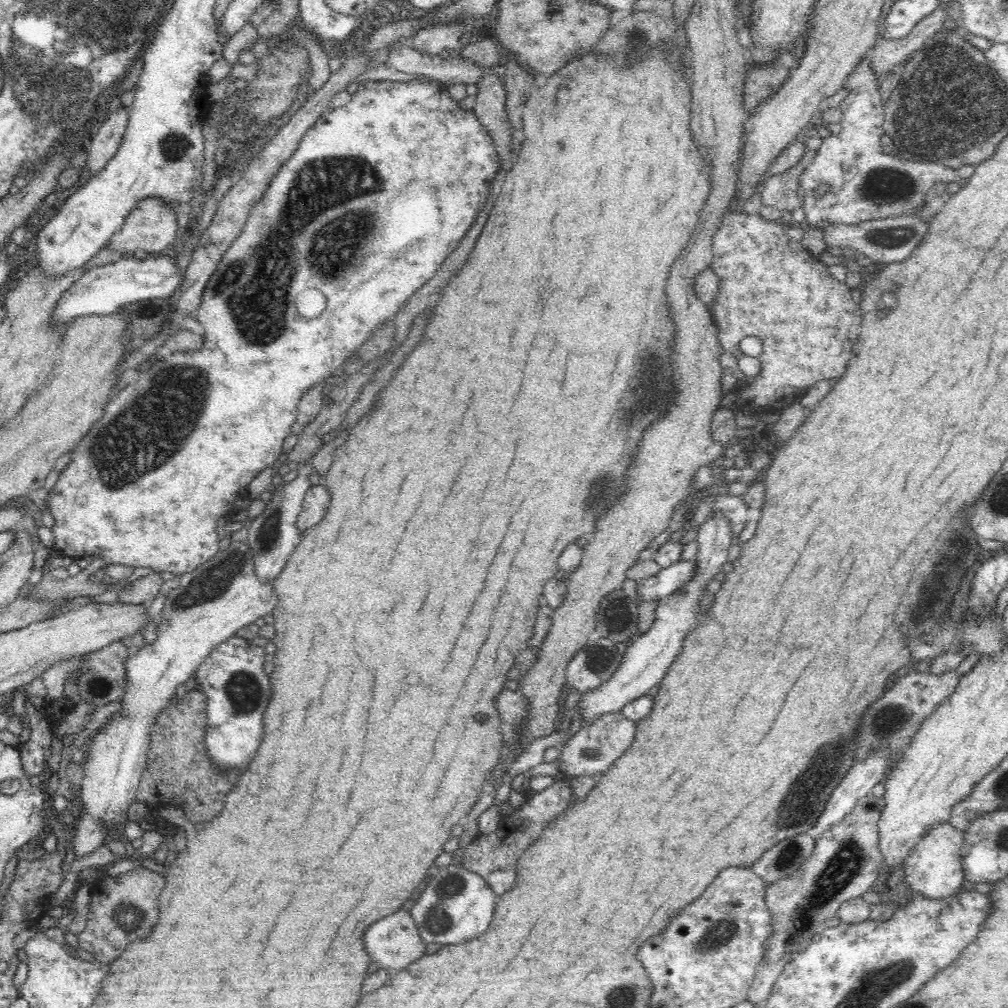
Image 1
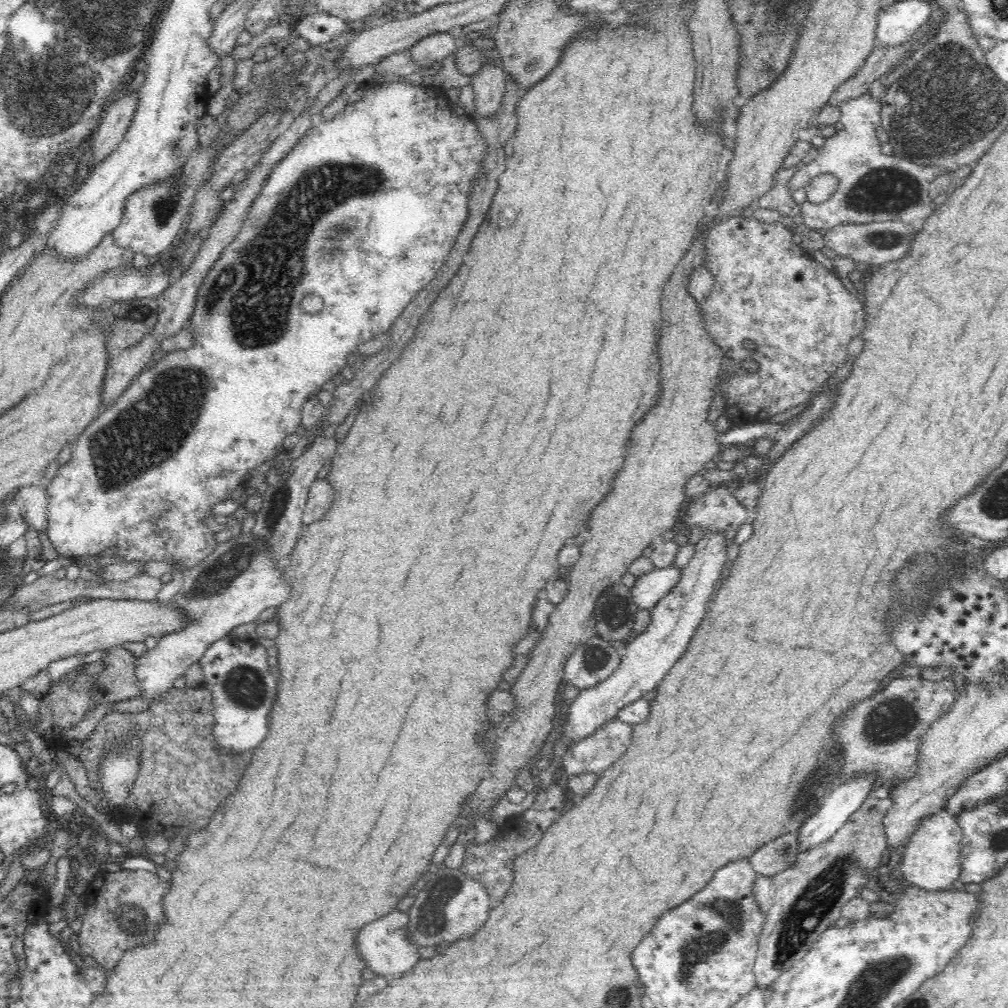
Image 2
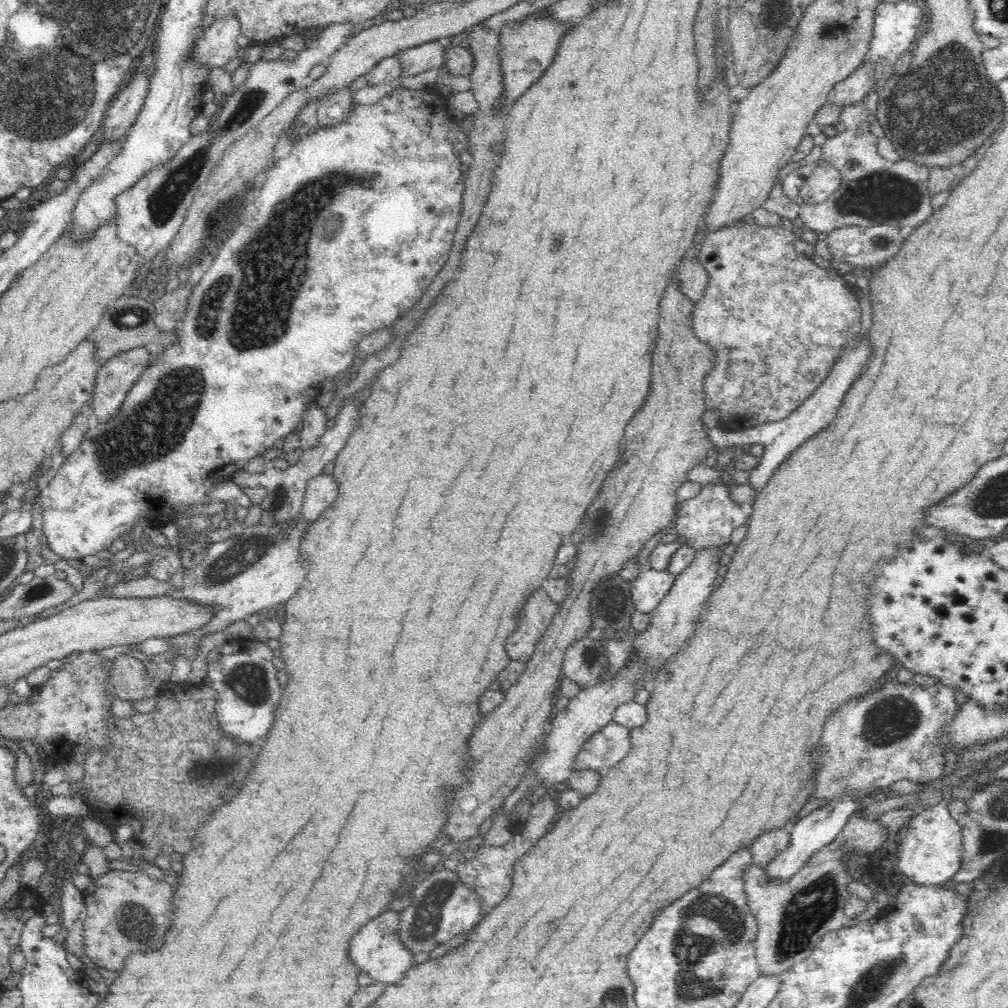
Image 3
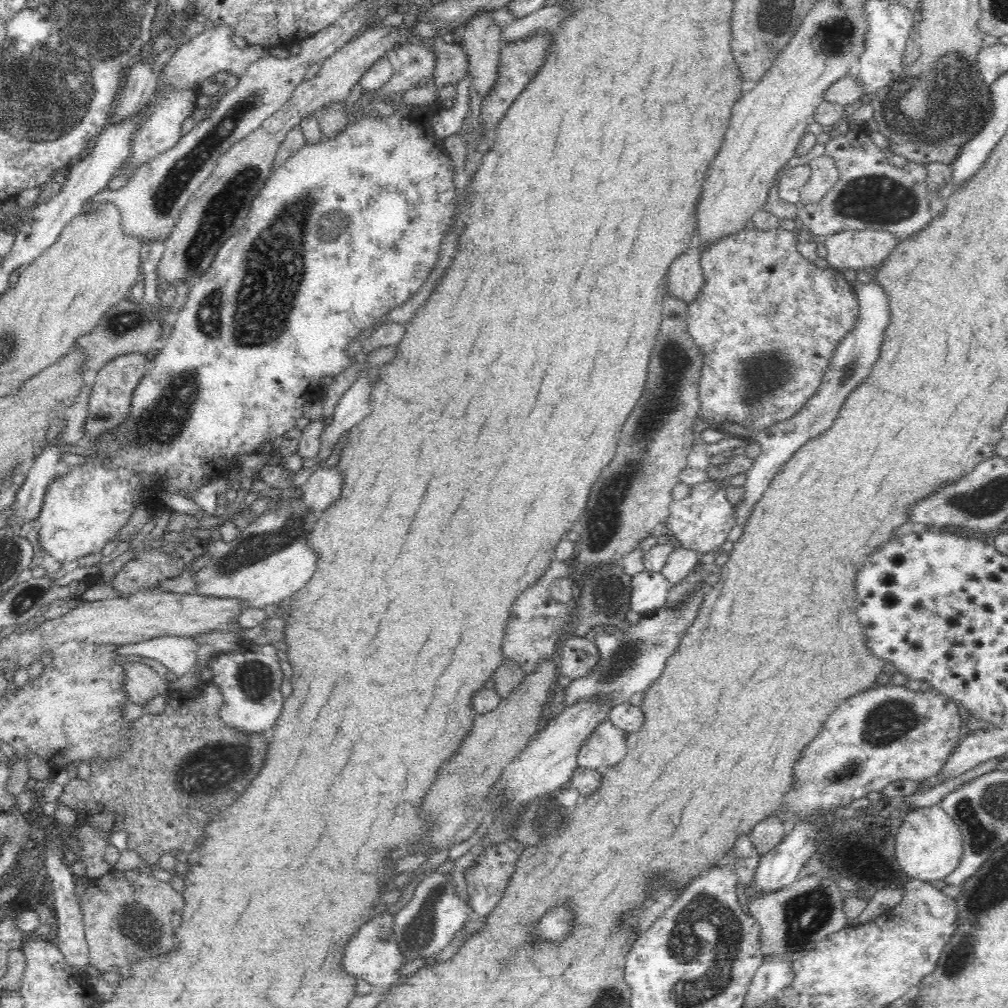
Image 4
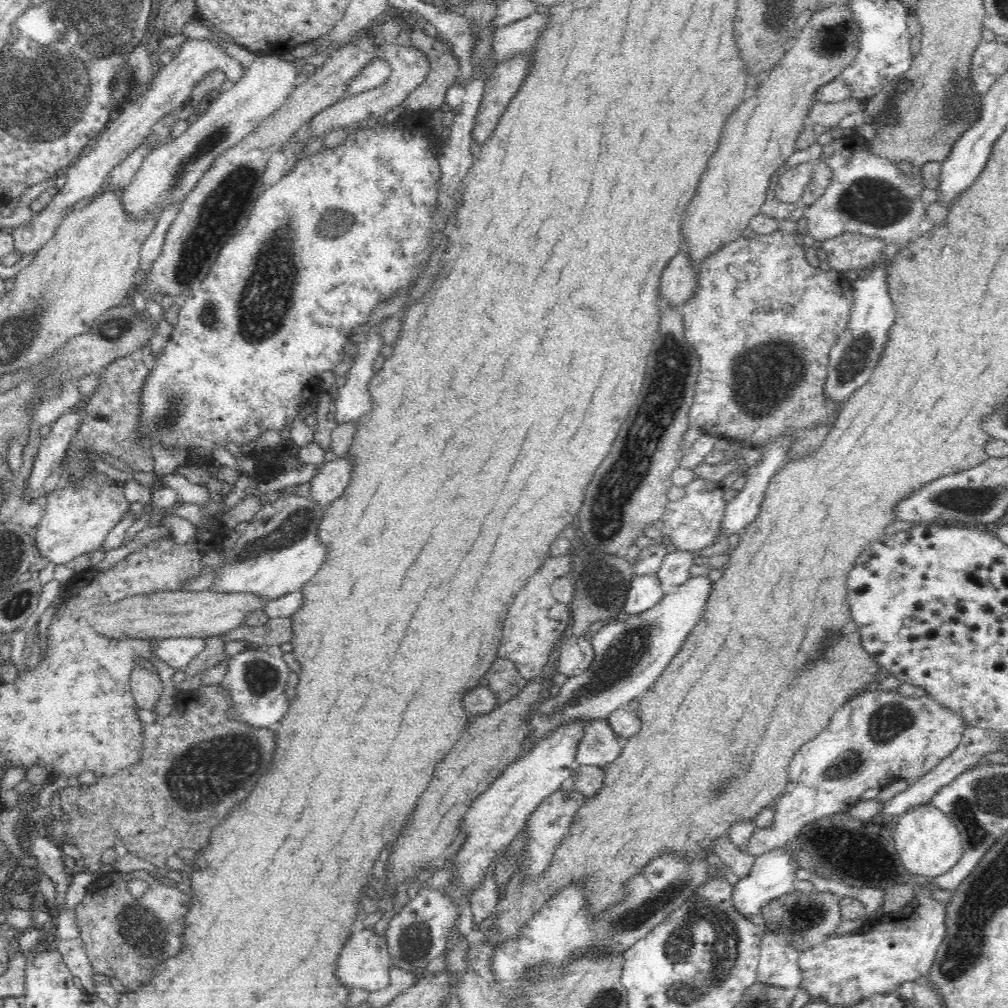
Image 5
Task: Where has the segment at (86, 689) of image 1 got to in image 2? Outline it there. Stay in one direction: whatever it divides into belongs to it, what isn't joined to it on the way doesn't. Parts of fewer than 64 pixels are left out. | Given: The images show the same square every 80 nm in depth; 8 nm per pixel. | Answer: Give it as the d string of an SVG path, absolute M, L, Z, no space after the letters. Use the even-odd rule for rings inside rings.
M114 646L104 652L100 660L105 664L102 672L96 675L95 686L90 695L98 704L115 703L140 696L140 682L136 679L137 658L125 648Z

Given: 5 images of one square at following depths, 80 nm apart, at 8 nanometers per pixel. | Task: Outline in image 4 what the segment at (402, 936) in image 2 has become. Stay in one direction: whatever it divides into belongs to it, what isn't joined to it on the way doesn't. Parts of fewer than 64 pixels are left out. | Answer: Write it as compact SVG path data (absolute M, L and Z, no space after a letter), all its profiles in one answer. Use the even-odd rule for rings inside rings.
M385 909L382 910L384 916L376 916L372 922L364 924L348 942L344 958L342 958L342 966L346 968L346 972L354 974L358 980L366 980L372 988L379 988L394 985L398 980L398 969L404 962L400 945L396 943L393 934L393 924L395 921L394 914L390 914Z

